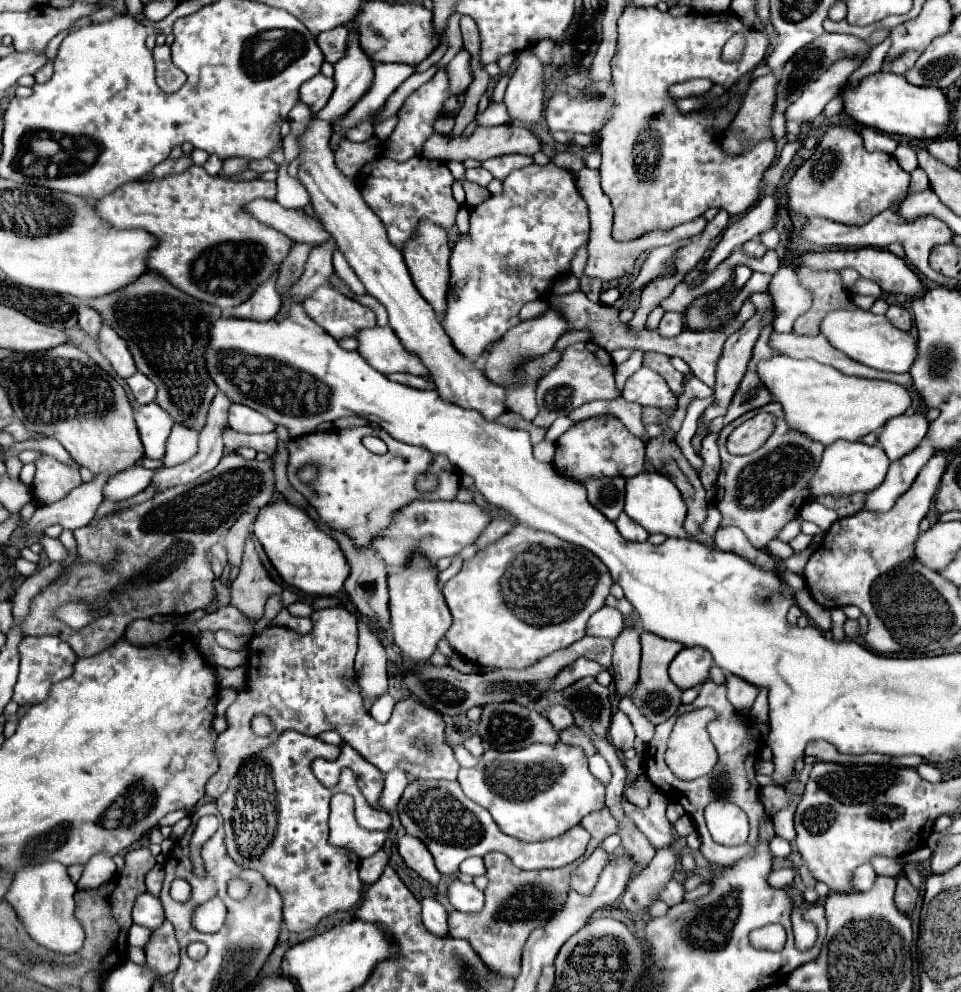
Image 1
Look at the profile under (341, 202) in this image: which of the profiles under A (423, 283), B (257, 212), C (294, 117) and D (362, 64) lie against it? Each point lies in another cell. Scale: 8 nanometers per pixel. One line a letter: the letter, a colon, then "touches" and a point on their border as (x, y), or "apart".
A: touches (417, 289)
B: touches (325, 228)
C: touches (302, 133)
D: touches (323, 120)

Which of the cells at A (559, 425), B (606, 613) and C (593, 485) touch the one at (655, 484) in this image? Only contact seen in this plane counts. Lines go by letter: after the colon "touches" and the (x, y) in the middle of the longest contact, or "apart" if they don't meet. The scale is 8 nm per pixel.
A: apart
B: apart
C: touches (624, 494)

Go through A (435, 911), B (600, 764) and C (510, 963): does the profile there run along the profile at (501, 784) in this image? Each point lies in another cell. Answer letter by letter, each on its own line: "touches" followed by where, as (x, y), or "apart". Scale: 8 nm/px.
A: apart
B: touches (593, 774)
C: touches (591, 812)

